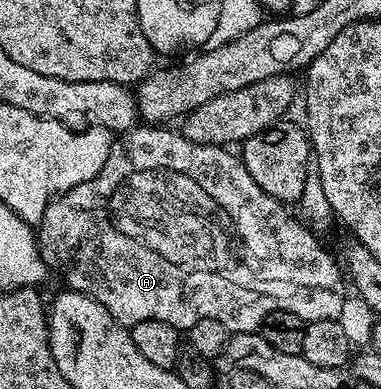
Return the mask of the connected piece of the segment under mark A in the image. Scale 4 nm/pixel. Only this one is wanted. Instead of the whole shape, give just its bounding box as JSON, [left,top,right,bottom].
[36,124,348,334]

